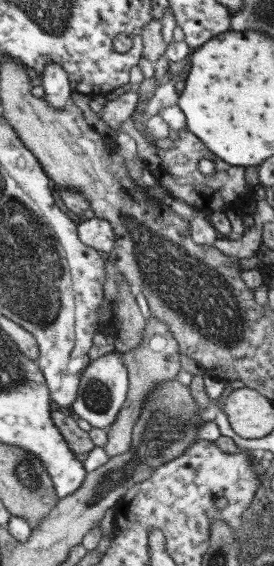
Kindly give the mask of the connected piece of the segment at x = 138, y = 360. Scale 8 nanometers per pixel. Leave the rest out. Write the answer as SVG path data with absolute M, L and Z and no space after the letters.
M150 315L149 319L145 321L140 343L130 351L122 353L122 363L127 369L129 386L126 398L116 414L115 420L107 428L107 440L101 446L108 457L123 454L130 449L132 428L141 412L145 397L157 385L176 379L177 372L180 370L179 355L176 340L171 332L165 328L163 322L155 320L153 315Z

